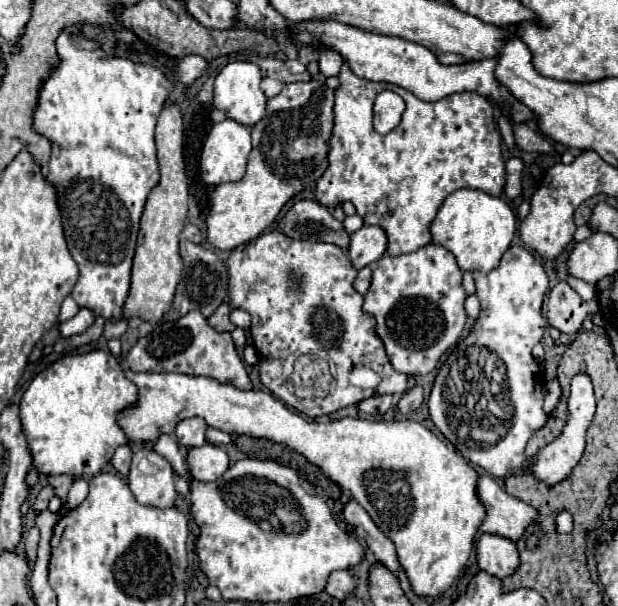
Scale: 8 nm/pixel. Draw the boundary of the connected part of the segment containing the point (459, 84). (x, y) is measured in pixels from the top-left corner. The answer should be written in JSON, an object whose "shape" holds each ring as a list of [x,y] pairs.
{"shape":[[[302,20],[296,24],[290,22],[286,26],[286,36],[290,40],[294,40],[296,44],[300,44],[298,42],[300,32],[308,32],[312,36],[312,42],[308,42],[308,46],[312,46],[314,50],[328,48],[328,50],[338,52],[356,76],[372,80],[372,82],[388,82],[388,84],[402,86],[424,102],[436,102],[450,94],[468,90],[468,92],[476,92],[480,96],[492,98],[496,104],[510,102],[514,122],[526,122],[526,120],[534,118],[534,114],[528,108],[524,108],[524,104],[514,100],[510,96],[510,92],[494,80],[496,60],[492,60],[492,58],[480,60],[480,62],[468,62],[468,64],[460,64],[460,66],[444,66],[438,62],[438,58],[428,48],[424,48],[420,44],[414,44],[414,42],[408,42],[402,38],[394,38],[394,36],[374,34],[374,32],[368,32],[368,30],[362,30],[356,26],[348,26],[348,24],[342,24],[336,20]]]}

